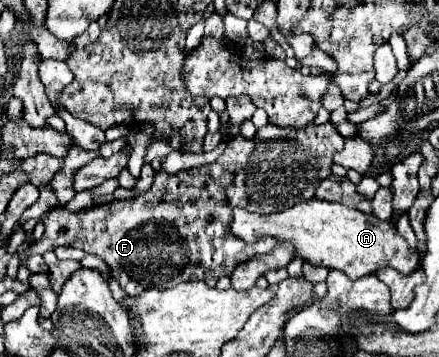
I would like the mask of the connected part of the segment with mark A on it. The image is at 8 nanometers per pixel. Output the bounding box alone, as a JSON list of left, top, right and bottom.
[229,199,421,279]

